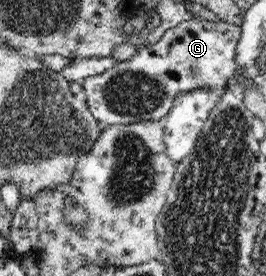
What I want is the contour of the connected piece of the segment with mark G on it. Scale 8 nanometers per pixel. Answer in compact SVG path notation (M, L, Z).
M195 17L182 21L178 26L166 30L160 40L147 42L128 60L116 61L115 66L103 74L84 79L81 85L86 90L90 112L102 125L164 120L178 95L202 87L217 89L227 86L237 70L236 44L240 40L240 34L239 25L226 21L200 20Z

